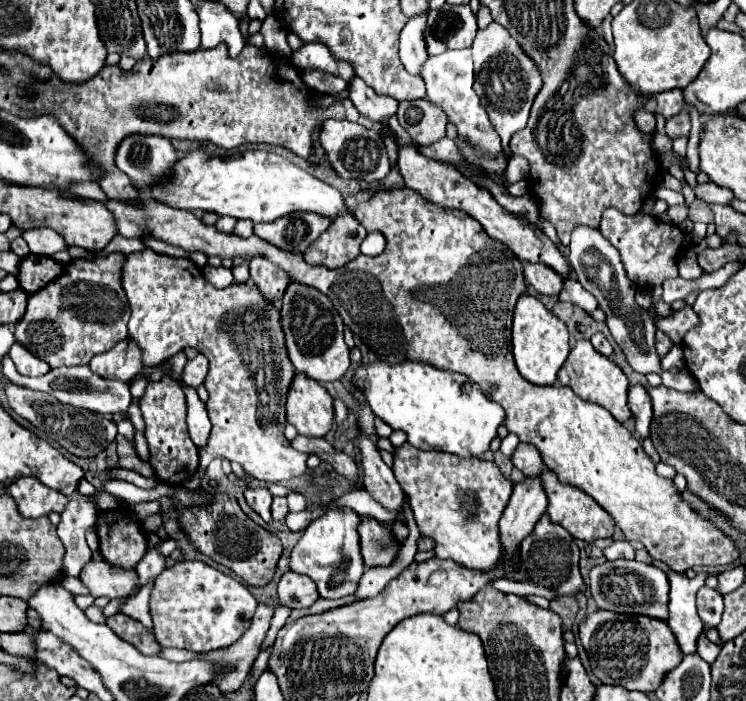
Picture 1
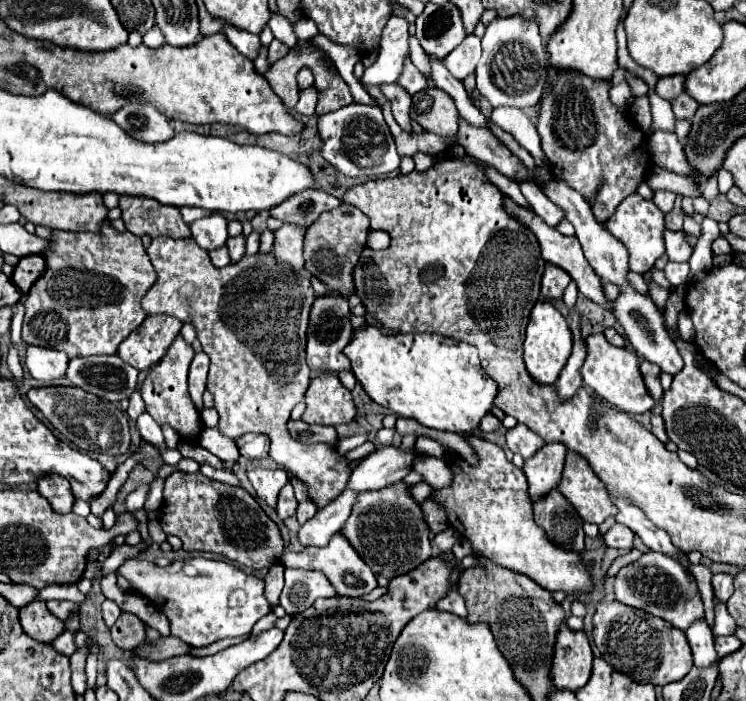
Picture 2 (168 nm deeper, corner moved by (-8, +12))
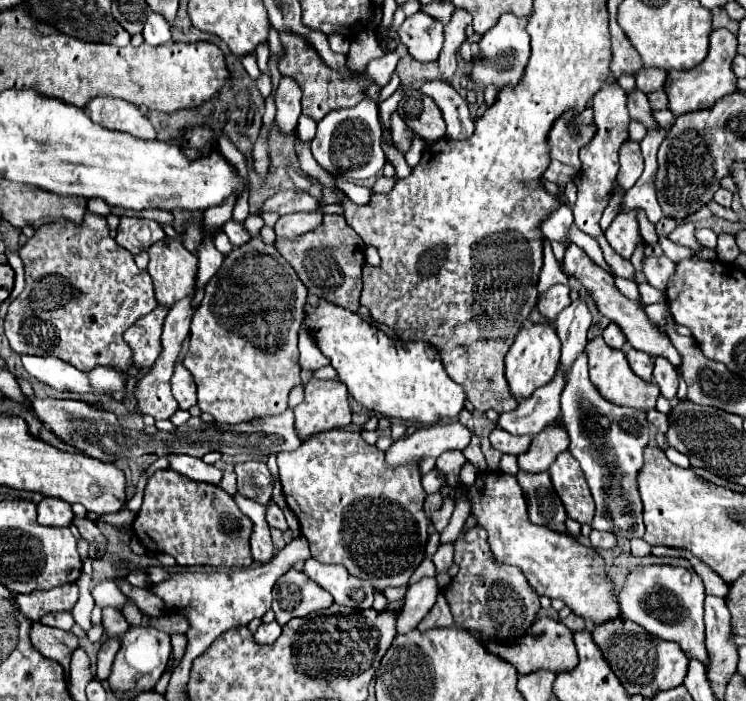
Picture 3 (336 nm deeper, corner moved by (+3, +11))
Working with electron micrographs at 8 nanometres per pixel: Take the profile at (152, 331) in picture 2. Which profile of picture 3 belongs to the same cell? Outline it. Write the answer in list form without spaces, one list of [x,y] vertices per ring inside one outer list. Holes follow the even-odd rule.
[[[159,305],[155,307],[149,315],[141,317],[141,321],[137,321],[135,325],[131,325],[125,331],[125,341],[129,341],[129,347],[133,349],[133,361],[139,367],[149,369],[155,359],[161,353],[161,329],[163,329],[163,321],[169,313],[169,307]]]

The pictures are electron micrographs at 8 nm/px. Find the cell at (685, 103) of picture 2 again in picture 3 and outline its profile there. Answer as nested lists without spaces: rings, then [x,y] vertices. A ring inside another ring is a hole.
[[[653,91],[653,93],[649,93],[647,97],[649,97],[649,105],[651,105],[651,109],[665,109],[667,103],[669,103],[665,91]]]

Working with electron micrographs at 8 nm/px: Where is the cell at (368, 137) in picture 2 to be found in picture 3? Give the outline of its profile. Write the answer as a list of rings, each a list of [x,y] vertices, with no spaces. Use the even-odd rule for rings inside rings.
[[[363,99],[351,109],[331,111],[317,123],[317,135],[311,141],[315,161],[327,169],[333,177],[343,179],[367,179],[377,175],[385,165],[385,153],[381,149],[381,125],[377,119],[377,103]]]

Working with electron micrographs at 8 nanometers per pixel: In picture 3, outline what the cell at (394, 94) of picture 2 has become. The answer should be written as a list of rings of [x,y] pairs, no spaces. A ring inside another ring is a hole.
[[[393,113],[393,117],[391,117],[391,141],[397,147],[397,151],[401,151],[405,155],[411,147],[413,137],[415,137],[415,133],[405,125],[405,121],[399,117],[399,113]]]

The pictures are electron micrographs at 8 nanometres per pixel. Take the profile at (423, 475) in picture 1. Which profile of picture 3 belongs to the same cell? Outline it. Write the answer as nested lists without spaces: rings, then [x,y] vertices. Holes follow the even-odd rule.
[[[485,471],[479,473],[475,485],[465,491],[475,499],[475,507],[471,511],[477,515],[477,523],[487,529],[489,547],[499,563],[519,567],[525,573],[529,585],[539,595],[561,599],[575,615],[589,619],[595,625],[621,617],[617,595],[613,593],[613,583],[611,579],[607,581],[603,557],[593,547],[585,547],[565,533],[545,529],[543,525],[533,525],[527,517],[523,491],[513,475]]]

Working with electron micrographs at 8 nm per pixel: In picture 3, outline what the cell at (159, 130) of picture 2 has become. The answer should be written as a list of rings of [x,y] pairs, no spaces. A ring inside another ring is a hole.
[[[95,97],[93,101],[89,101],[89,105],[85,105],[85,111],[89,113],[91,121],[97,121],[97,125],[105,129],[123,131],[145,141],[155,139],[155,129],[145,113],[123,99]]]

